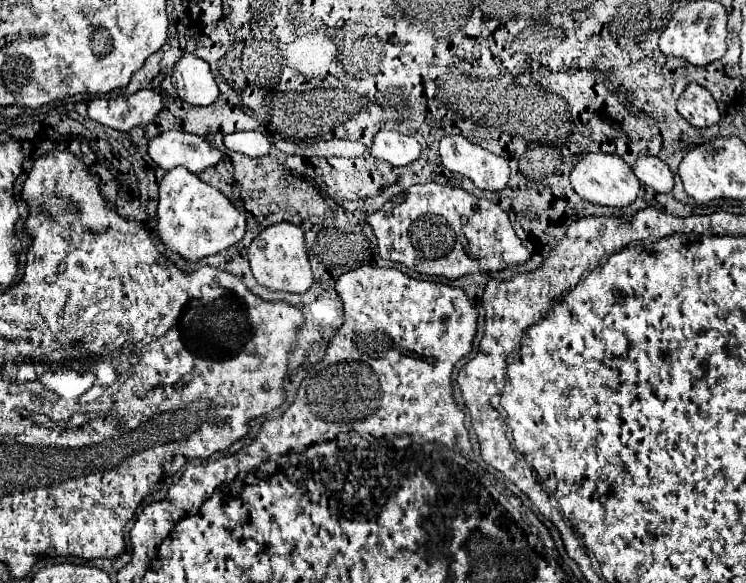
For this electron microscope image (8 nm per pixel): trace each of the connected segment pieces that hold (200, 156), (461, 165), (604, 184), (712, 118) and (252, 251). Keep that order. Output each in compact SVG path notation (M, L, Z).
M166 131L154 137L148 153L162 169L186 167L194 175L216 167L222 159L222 151L212 141L184 131Z
M462 135L442 137L438 145L440 161L452 173L468 177L476 187L488 191L502 191L508 187L510 167L500 155L494 155L480 145L470 143Z
M590 153L586 155L570 173L570 181L574 191L594 203L594 205L606 205L606 207L628 207L634 203L638 191L640 191L640 181L632 173L632 169L622 161L618 155L608 155L608 153Z
M690 83L682 91L682 95L678 99L678 113L690 125L694 125L698 129L710 127L710 125L720 121L720 111L718 111L718 105L712 99L710 91L696 85L696 83Z
M288 221L266 227L248 247L248 259L256 281L272 291L304 293L312 285L312 269L308 261L308 251L304 245L304 231Z

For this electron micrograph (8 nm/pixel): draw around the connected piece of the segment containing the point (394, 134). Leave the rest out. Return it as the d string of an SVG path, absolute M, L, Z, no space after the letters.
M382 129L374 137L370 153L376 159L388 161L394 167L404 167L404 165L410 165L412 161L416 161L420 157L422 147L410 135L402 135L398 131L386 131L386 129Z

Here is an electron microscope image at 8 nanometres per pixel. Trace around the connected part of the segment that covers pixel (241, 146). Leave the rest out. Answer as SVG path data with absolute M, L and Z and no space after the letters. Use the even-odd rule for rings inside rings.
M256 131L248 133L232 133L224 137L224 145L236 153L244 153L248 157L262 157L268 155L272 143L268 143L268 137Z

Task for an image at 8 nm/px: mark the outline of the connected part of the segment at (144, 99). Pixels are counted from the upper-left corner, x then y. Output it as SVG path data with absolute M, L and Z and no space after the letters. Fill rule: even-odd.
M138 91L134 95L120 95L112 99L94 97L88 103L88 115L106 127L130 131L152 123L162 111L162 97L158 91Z

